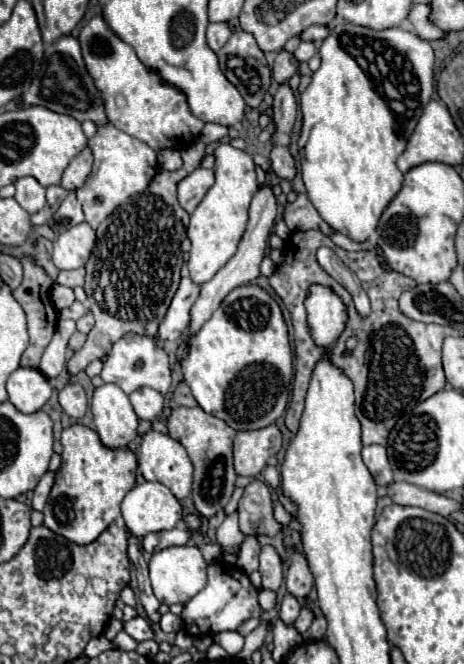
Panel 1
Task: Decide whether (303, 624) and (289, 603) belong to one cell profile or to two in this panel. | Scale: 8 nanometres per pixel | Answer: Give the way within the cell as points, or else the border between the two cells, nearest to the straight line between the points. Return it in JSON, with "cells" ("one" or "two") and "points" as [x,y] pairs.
{"cells":"two","points":[[291,626],[298,619],[298,616],[300,615],[300,612],[303,610],[304,606]]}

